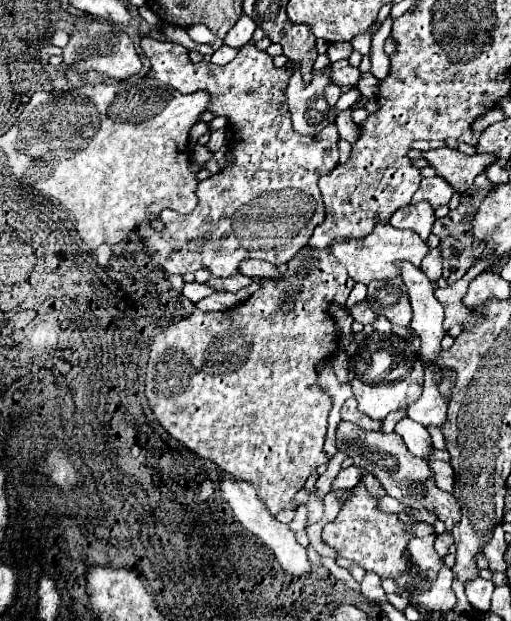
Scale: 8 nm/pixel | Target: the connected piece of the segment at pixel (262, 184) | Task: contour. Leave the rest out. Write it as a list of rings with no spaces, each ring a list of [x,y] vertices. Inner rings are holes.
[[[143,36],[141,48],[145,56],[151,60],[151,70],[155,78],[161,80],[165,86],[171,86],[183,94],[191,94],[197,90],[207,90],[213,100],[209,110],[215,116],[227,116],[231,132],[233,132],[233,162],[223,168],[219,174],[203,180],[199,184],[197,208],[181,216],[175,210],[163,210],[159,216],[165,222],[165,232],[155,232],[145,238],[145,252],[153,254],[151,260],[169,274],[187,274],[197,272],[199,268],[207,266],[213,276],[231,276],[237,272],[239,262],[247,258],[267,260],[273,266],[287,264],[303,246],[307,246],[313,230],[325,218],[325,208],[321,200],[321,192],[317,182],[323,174],[331,172],[339,162],[339,132],[335,122],[323,128],[321,134],[303,136],[293,132],[291,116],[287,112],[287,84],[289,84],[289,68],[277,68],[273,58],[267,52],[259,52],[253,44],[247,44],[239,50],[237,58],[225,66],[209,64],[209,62],[191,62],[189,52],[171,42],[161,42],[149,36]],[[209,234],[207,240],[203,236]]]

